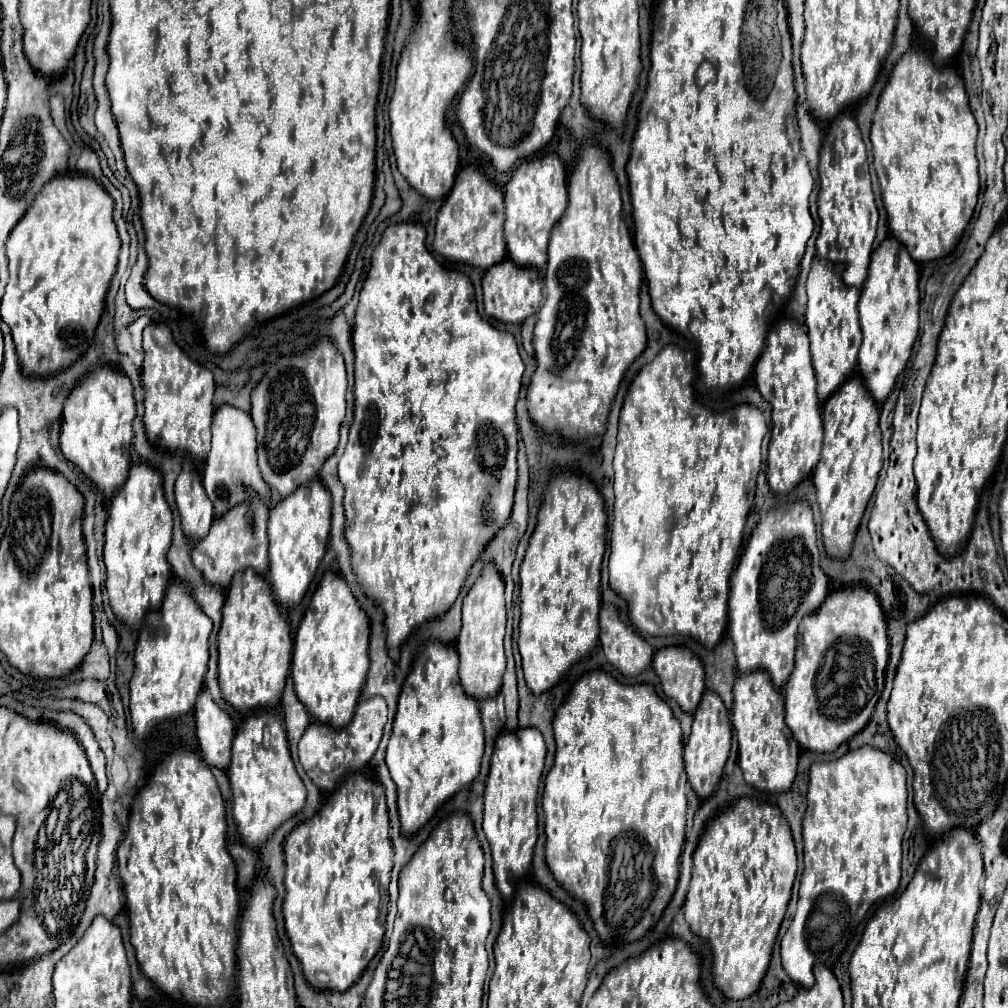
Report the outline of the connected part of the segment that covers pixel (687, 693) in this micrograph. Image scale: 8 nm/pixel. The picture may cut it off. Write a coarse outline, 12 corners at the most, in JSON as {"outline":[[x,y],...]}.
{"outline":[[686,648],[654,654],[662,690],[692,714],[704,666]]}

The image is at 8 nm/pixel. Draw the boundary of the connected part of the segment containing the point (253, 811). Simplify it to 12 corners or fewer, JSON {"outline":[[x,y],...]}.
{"outline":[[280,716],[244,720],[228,778],[250,848],[306,804]]}

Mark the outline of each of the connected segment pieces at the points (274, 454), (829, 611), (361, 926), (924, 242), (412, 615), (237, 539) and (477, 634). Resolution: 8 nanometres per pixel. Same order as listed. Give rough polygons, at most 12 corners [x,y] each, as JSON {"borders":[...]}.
{"borders":[[[332,340],[252,394],[258,466],[282,498],[334,454],[346,368]],[[830,592],[800,622],[784,686],[802,748],[866,726],[890,648],[876,594]],[[348,776],[284,844],[304,978],[348,990],[382,946],[384,786]],[[922,44],[872,122],[890,234],[950,254],[980,192],[964,80]],[[388,226],[360,292],[344,538],[386,646],[506,526],[524,364]],[[248,498],[194,546],[202,578],[226,588],[268,570],[268,510]],[[488,564],[464,598],[460,682],[498,694],[506,668],[504,580]]]}

